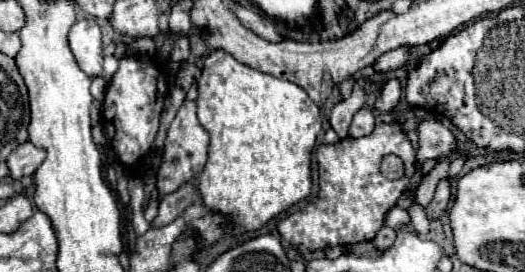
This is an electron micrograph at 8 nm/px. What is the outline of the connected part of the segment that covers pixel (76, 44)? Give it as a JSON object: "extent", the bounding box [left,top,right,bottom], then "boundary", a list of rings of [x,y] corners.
{"extent":[68,18,102,78],"boundary":[[[84,18],[74,22],[68,34],[68,42],[78,66],[82,66],[82,70],[90,78],[100,76],[102,74],[102,36],[96,20]]]}

